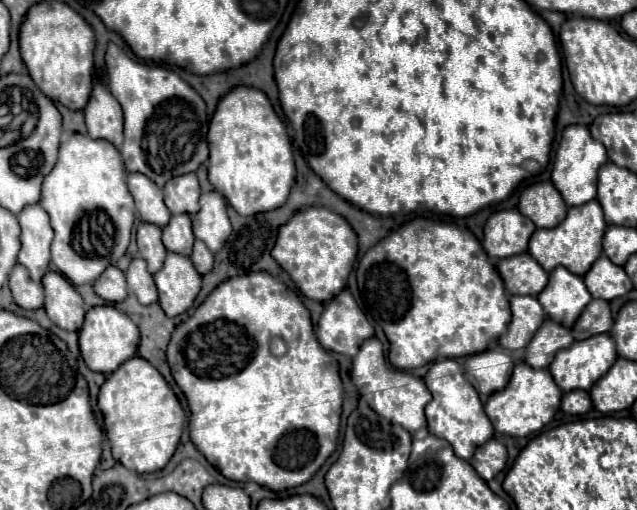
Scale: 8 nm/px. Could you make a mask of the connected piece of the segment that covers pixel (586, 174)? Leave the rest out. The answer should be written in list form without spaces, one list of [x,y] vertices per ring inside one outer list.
[[[569,125],[563,131],[561,143],[555,153],[551,181],[565,199],[567,205],[581,205],[597,195],[597,171],[607,163],[607,153],[601,143],[597,143],[585,125]]]

